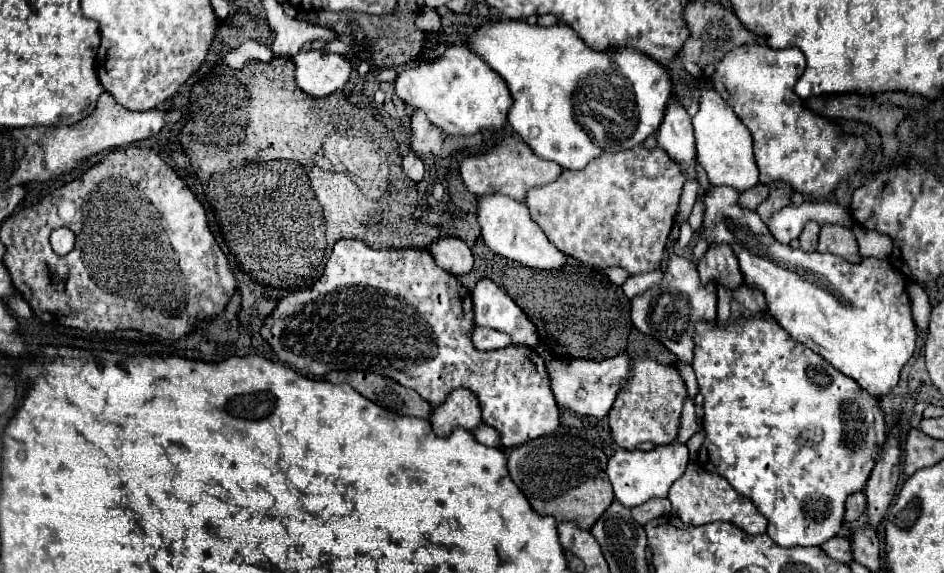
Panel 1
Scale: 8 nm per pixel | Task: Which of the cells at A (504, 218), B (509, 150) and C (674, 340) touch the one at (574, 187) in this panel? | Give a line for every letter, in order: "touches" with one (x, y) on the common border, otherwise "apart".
A: touches (544, 231)
B: touches (542, 185)
C: touches (665, 261)

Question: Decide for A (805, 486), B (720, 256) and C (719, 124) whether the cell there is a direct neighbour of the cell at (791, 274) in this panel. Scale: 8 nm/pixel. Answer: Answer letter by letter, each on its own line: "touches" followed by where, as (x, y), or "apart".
A: touches (822, 357)
B: touches (735, 257)
C: touches (726, 186)

